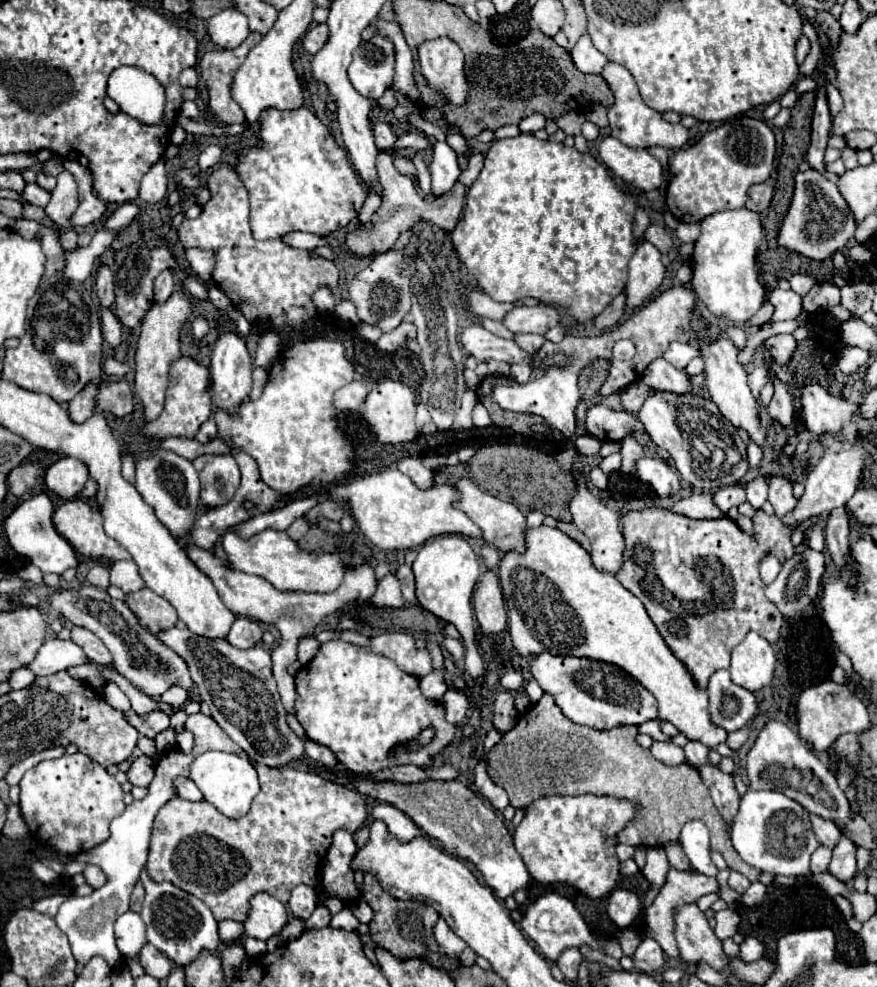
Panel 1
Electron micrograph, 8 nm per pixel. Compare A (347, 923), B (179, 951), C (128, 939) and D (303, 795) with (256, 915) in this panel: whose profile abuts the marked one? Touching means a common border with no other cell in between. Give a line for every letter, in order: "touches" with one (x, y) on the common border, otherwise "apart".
A: apart
B: apart
C: apart
D: touches (265, 892)

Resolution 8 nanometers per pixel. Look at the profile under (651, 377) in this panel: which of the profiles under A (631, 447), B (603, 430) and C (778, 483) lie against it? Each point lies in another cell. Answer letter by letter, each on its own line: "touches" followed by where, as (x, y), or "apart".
A: apart
B: apart
C: apart

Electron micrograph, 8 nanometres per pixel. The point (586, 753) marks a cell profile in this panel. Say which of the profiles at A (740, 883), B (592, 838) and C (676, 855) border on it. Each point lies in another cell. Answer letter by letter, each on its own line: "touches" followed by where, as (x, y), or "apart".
A: touches (742, 874)
B: touches (594, 795)
C: touches (669, 841)

